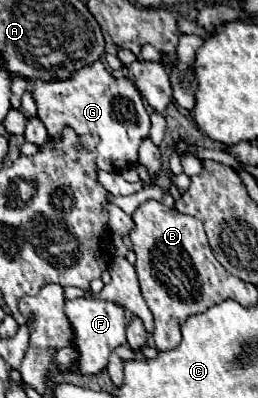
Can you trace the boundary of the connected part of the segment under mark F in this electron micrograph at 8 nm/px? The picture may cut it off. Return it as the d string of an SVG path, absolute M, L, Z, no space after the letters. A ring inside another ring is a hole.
M69 299L65 303L65 313L73 323L75 331L75 347L79 351L79 361L75 373L91 375L101 373L109 361L109 353L125 343L125 309L113 301L101 299Z

